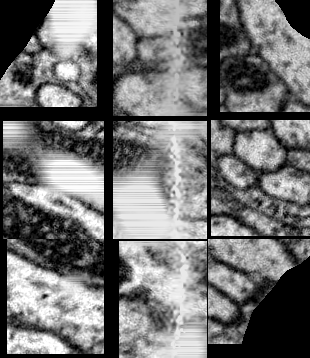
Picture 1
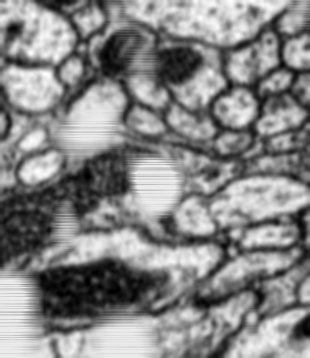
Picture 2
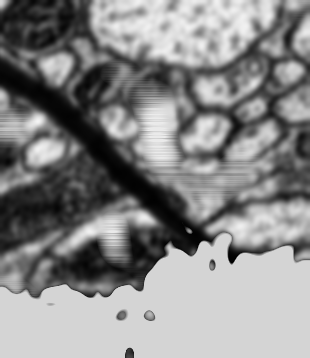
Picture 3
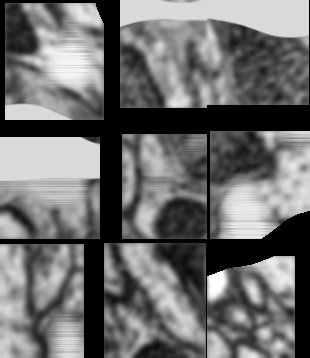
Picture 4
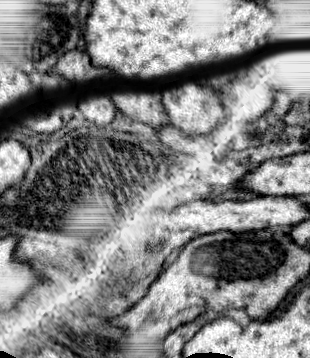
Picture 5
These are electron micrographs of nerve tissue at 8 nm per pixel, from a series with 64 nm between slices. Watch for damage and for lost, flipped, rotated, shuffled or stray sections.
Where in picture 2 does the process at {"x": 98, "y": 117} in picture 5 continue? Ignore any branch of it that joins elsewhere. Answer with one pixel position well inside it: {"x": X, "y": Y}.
{"x": 142, "y": 119}

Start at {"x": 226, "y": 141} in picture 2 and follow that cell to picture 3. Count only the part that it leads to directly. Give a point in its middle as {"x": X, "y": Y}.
{"x": 201, "y": 167}

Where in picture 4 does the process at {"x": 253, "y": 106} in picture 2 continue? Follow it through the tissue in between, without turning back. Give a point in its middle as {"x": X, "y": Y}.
{"x": 74, "y": 213}

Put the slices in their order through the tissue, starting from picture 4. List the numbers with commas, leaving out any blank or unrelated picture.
4, 5, 3, 1, 2

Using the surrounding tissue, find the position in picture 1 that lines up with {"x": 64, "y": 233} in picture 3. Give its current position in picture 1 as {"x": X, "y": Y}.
{"x": 35, "y": 188}

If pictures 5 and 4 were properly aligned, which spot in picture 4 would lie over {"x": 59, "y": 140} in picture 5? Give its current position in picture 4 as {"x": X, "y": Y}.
{"x": 201, "y": 185}

